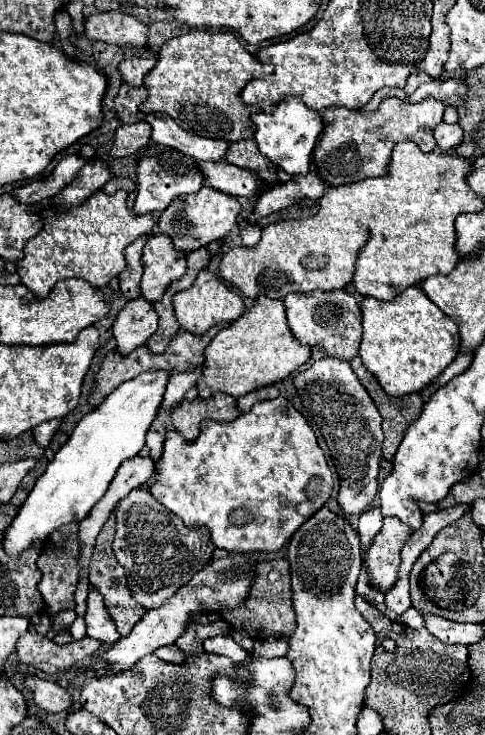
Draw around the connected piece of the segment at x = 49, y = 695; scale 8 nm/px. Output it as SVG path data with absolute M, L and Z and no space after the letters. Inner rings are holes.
M29 676L25 680L25 684L33 692L35 704L39 708L49 710L49 712L69 712L71 710L71 706L73 706L71 694L65 688L61 688L59 684L49 682L49 680L39 680L33 676Z

